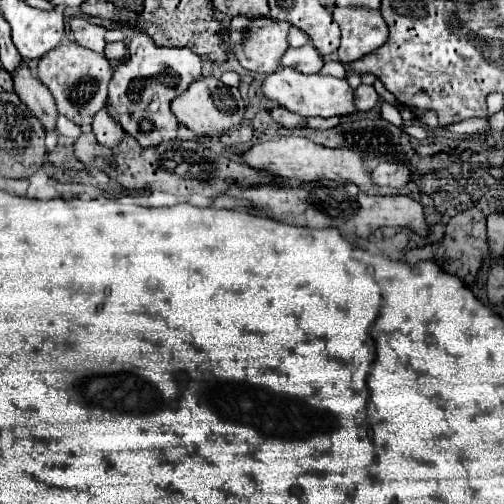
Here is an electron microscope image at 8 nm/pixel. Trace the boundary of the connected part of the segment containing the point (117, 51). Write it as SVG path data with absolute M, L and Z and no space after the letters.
M117 41L117 43L107 43L107 47L105 47L105 57L107 59L117 59L117 61L121 61L123 59L123 55L125 55L125 43L123 41Z

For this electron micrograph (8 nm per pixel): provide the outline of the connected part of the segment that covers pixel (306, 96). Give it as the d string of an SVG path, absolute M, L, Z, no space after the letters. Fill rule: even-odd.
M283 67L275 73L269 73L263 83L261 83L261 91L267 99L279 103L281 107L299 113L303 117L311 117L311 115L319 115L319 117L333 117L333 115L347 115L347 113L355 113L353 107L353 89L349 87L347 79L337 79L337 77L327 77L327 75L305 75L299 73L291 67Z

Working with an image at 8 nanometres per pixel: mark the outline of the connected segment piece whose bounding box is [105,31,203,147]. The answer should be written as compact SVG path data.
M135 31L129 41L129 55L115 69L109 83L109 99L105 109L123 127L123 131L133 135L143 147L175 139L179 123L171 113L169 103L183 93L189 83L201 77L201 67L203 59L191 49L159 47L143 31Z

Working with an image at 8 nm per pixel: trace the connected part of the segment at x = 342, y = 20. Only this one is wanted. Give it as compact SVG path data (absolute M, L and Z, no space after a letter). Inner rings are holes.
M335 7L333 17L341 29L339 61L351 63L387 41L389 29L379 9Z

